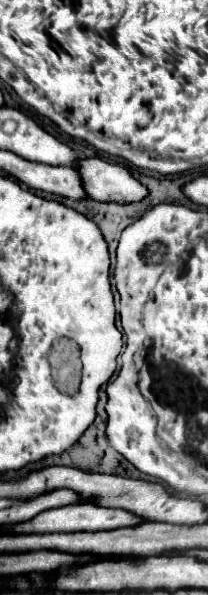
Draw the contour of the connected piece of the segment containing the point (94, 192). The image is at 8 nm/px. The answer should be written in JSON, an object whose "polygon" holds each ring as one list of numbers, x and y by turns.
{"polygon":[[82,158,74,166,82,178,84,192,100,202,138,202,148,190,130,176,124,166,110,164,102,158]]}

